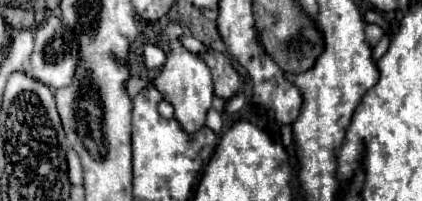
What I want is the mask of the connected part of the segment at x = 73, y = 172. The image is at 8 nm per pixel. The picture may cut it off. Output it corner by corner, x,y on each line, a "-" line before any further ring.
74,149
68,151
68,177
72,185
80,185
82,183
82,163
76,155

